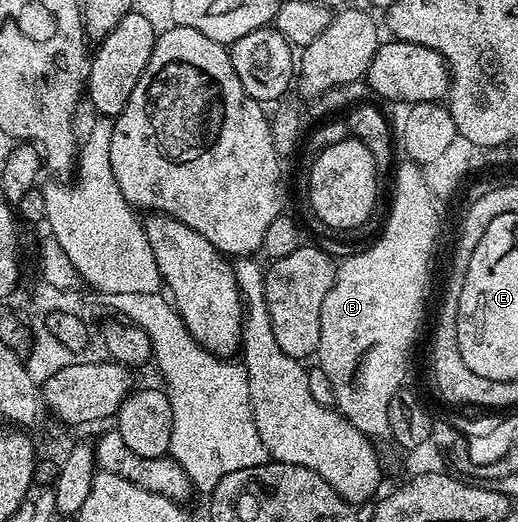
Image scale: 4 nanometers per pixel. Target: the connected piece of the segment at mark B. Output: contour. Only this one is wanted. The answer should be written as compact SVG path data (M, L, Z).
M412 161L398 166L397 180L393 183L393 204L389 207L389 220L381 236L370 247L349 255L336 264L337 276L333 278L323 309L319 313L319 345L316 362L331 380L337 398L335 407L345 420L371 440L388 440L389 406L391 397L402 390L405 370L409 367L409 350L417 339L417 326L425 311L425 286L429 283L429 262L433 259L433 245L437 239L437 207L424 170Z

